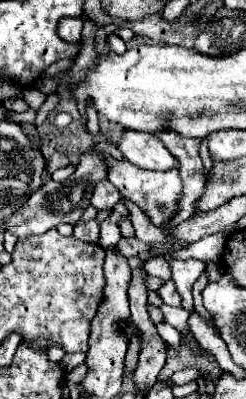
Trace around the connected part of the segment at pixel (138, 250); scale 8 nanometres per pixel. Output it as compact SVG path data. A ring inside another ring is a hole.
M130 236L130 238L122 238L116 248L120 250L122 256L138 256L142 262L150 260L152 256L146 256L146 244L142 240L138 240L136 236Z

